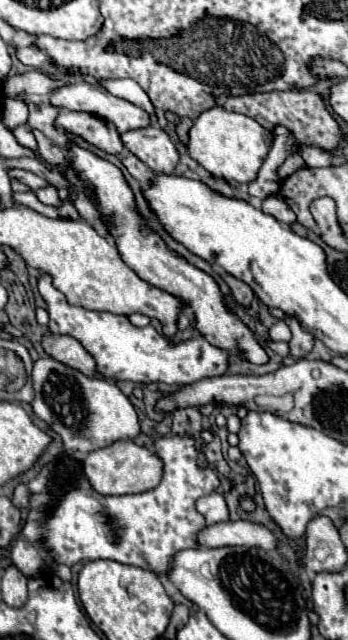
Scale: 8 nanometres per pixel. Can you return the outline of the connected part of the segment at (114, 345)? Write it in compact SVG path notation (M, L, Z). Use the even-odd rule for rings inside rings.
M41 275L39 293L47 303L51 333L73 335L95 359L97 373L117 381L131 381L137 385L167 383L185 385L197 379L207 379L213 375L223 375L227 371L227 351L213 347L205 337L193 337L183 343L171 343L167 337L157 333L153 325L135 327L125 315L115 315L107 311L89 311L85 307L71 305L67 297L53 287L49 275Z

